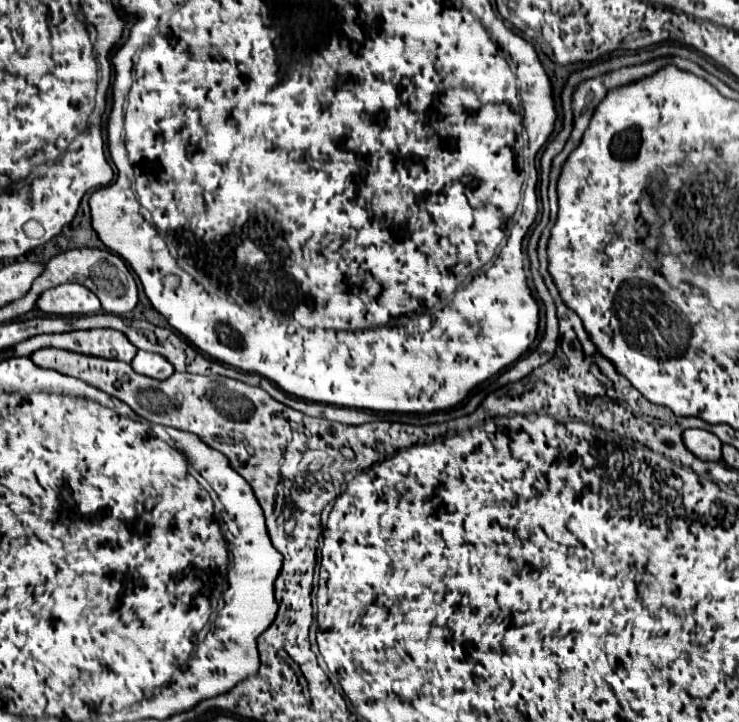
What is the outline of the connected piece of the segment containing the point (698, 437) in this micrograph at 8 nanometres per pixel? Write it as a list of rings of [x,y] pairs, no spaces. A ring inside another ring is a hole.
[[[698,428],[684,430],[682,440],[684,440],[686,448],[688,448],[692,454],[696,454],[700,460],[718,462],[718,460],[722,458],[722,454],[720,454],[722,442],[720,442],[712,432],[698,430]]]

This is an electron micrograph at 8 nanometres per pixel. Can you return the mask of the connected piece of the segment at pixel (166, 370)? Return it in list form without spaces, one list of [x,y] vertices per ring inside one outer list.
[[[140,350],[136,354],[136,358],[130,364],[138,374],[150,376],[150,378],[170,378],[176,370],[172,368],[172,364],[168,364],[168,360],[164,360],[164,356],[156,356],[152,352],[144,352]]]

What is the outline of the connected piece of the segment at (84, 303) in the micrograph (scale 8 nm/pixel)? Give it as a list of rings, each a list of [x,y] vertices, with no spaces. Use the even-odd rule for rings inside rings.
[[[62,284],[46,290],[38,298],[38,308],[58,316],[86,316],[100,312],[100,300],[82,284]]]

